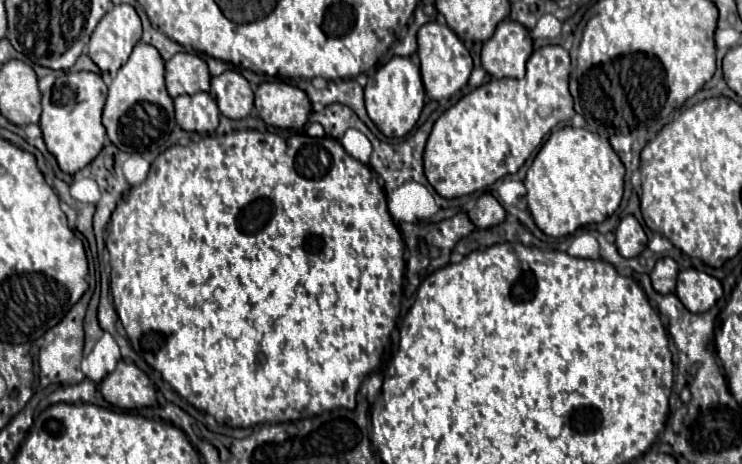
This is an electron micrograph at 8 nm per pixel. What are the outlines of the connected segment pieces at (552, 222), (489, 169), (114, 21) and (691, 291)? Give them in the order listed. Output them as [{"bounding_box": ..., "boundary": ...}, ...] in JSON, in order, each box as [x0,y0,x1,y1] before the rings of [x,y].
[{"bounding_box":[524,127,624,237],"boundary":[[[562,127],[554,131],[528,169],[524,185],[528,189],[528,209],[536,221],[536,225],[550,237],[574,235],[580,227],[590,223],[606,221],[620,205],[624,193],[624,163],[618,153],[612,149],[608,139],[602,139],[598,133],[578,129],[578,127]]]},{"bounding_box":[424,45,574,197],"boundary":[[[546,45],[536,49],[526,61],[524,79],[490,79],[472,93],[464,95],[456,105],[446,109],[432,127],[424,149],[424,171],[428,183],[442,197],[462,197],[484,189],[504,175],[516,173],[524,161],[542,145],[542,139],[562,121],[574,117],[572,95],[568,91],[570,55],[560,45]]]},{"bounding_box":[88,5,142,77],"boundary":[[[114,5],[96,25],[88,43],[88,55],[100,71],[108,71],[114,77],[140,37],[142,25],[136,9],[132,5]]]},{"bounding_box":[676,269,722,313],"boundary":[[[684,269],[678,273],[676,295],[688,311],[704,313],[722,297],[722,285],[716,277],[710,277],[704,271]]]}]

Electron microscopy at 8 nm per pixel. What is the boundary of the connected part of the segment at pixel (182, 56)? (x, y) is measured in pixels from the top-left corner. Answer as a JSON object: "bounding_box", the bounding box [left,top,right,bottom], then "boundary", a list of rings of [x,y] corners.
{"bounding_box":[166,53,208,97],"boundary":[[[176,53],[176,57],[166,61],[166,87],[172,97],[208,91],[208,65],[194,53]]]}

